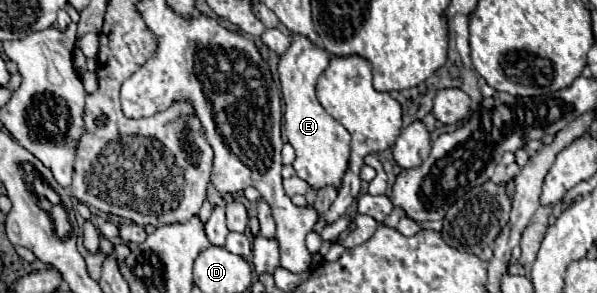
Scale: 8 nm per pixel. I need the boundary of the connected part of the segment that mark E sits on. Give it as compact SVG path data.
M292 36L292 44L286 50L286 54L280 56L280 64L278 64L278 76L280 76L282 100L284 100L286 138L296 150L294 170L314 190L320 190L324 186L334 186L336 190L340 190L350 160L348 130L340 122L336 122L316 98L316 82L320 74L328 68L328 62L330 58L320 46L308 42L308 38L304 36Z

